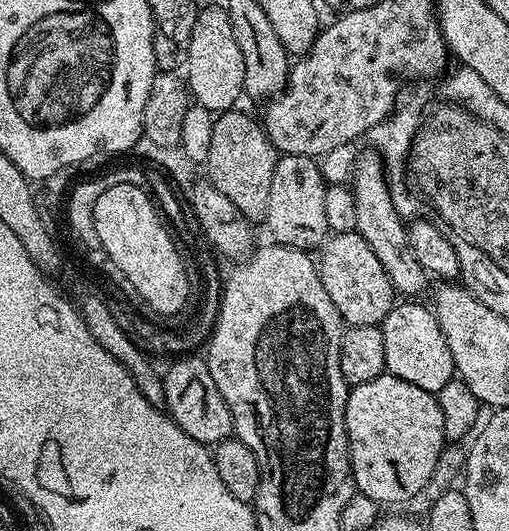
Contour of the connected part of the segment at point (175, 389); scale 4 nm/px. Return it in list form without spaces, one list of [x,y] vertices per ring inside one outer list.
[[[181,355],[173,359],[176,361],[168,369],[163,370],[163,407],[174,423],[186,434],[190,434],[190,438],[205,446],[215,446],[233,435],[232,415],[222,394],[218,394],[218,386],[214,386],[207,359],[203,355],[196,355]]]

